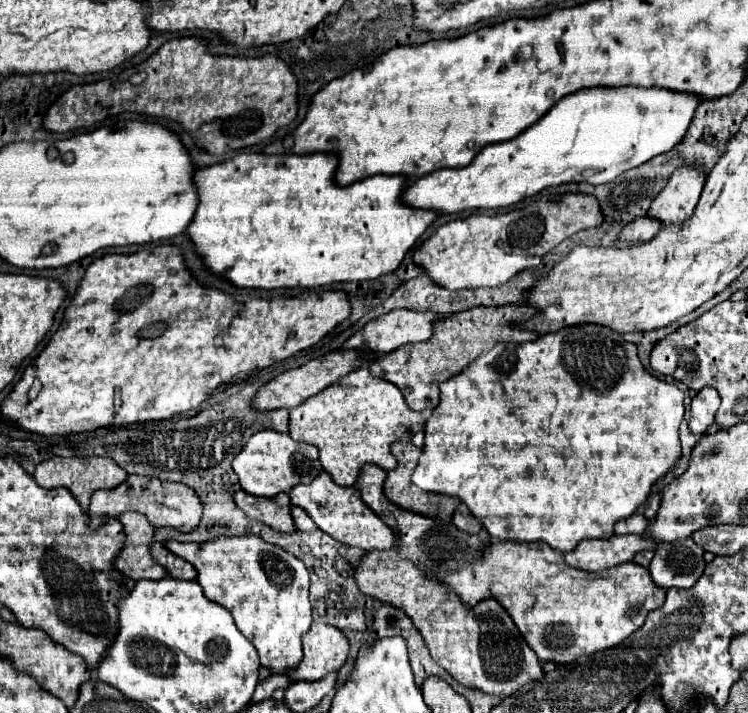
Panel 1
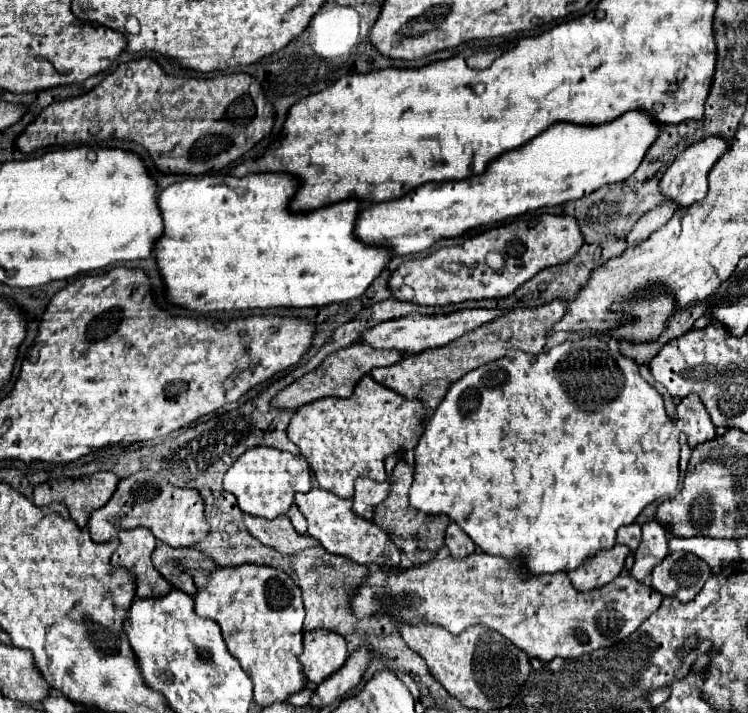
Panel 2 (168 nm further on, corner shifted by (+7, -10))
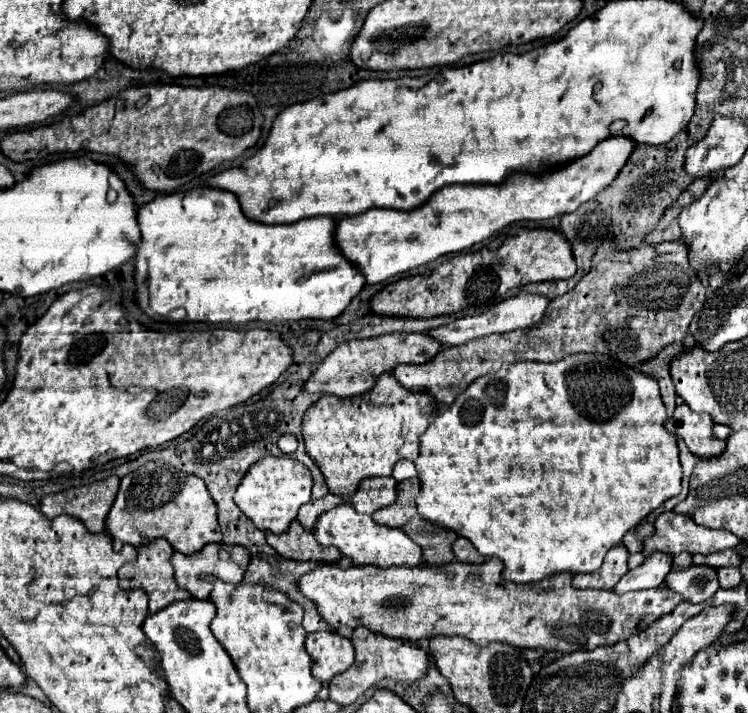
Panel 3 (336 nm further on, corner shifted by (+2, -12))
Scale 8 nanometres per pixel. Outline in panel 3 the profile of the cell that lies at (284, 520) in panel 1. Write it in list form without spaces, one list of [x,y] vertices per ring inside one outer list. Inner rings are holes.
[[[293,520],[289,530],[283,532],[281,536],[275,536],[273,532],[265,532],[265,538],[267,538],[267,544],[275,548],[279,556],[283,558],[319,560],[319,562],[339,562],[341,560],[341,552],[337,552],[337,548],[333,546],[325,548],[317,544],[313,532],[305,532],[297,520]]]

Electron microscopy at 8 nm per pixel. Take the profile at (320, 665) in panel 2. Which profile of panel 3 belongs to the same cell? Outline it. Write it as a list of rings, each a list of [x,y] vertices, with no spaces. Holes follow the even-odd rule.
[[[337,632],[307,634],[305,648],[313,660],[311,674],[321,682],[329,682],[335,674],[345,672],[355,660],[351,640]]]

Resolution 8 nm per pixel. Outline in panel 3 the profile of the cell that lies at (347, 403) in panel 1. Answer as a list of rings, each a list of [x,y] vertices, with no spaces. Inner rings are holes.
[[[383,374],[377,384],[361,394],[351,398],[337,398],[331,394],[321,396],[311,404],[303,416],[303,442],[307,454],[317,462],[319,470],[325,476],[329,490],[337,496],[353,496],[359,482],[371,476],[391,476],[397,460],[415,460],[419,456],[419,438],[429,428],[433,418],[439,414],[439,402],[429,394],[415,394],[403,388],[391,374]]]

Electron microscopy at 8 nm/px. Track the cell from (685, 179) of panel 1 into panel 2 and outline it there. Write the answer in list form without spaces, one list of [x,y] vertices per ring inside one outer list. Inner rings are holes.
[[[712,136],[712,138],[704,138],[704,142],[696,142],[696,144],[688,146],[688,150],[680,152],[676,156],[676,162],[672,162],[672,166],[666,170],[666,174],[660,180],[660,188],[662,188],[664,196],[674,200],[680,208],[686,208],[692,202],[698,202],[700,198],[704,198],[708,192],[708,172],[716,164],[716,158],[720,158],[720,154],[724,154],[724,150],[728,150],[728,146],[730,146],[730,142],[726,138]]]

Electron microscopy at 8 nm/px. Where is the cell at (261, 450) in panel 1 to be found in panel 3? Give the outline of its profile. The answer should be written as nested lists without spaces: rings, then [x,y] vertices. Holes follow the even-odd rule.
[[[265,456],[257,460],[239,482],[235,492],[235,504],[259,530],[271,530],[273,534],[281,534],[297,518],[299,508],[311,500],[311,486],[311,472],[305,464],[297,462],[291,456]]]

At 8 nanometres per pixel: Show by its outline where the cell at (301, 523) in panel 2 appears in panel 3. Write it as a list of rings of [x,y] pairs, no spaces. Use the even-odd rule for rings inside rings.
[[[327,494],[323,498],[319,498],[319,500],[309,500],[301,508],[297,520],[303,524],[305,530],[313,530],[313,524],[317,520],[317,516],[321,516],[321,512],[329,510],[329,502],[345,502],[345,498],[343,496],[335,496],[335,494]]]

